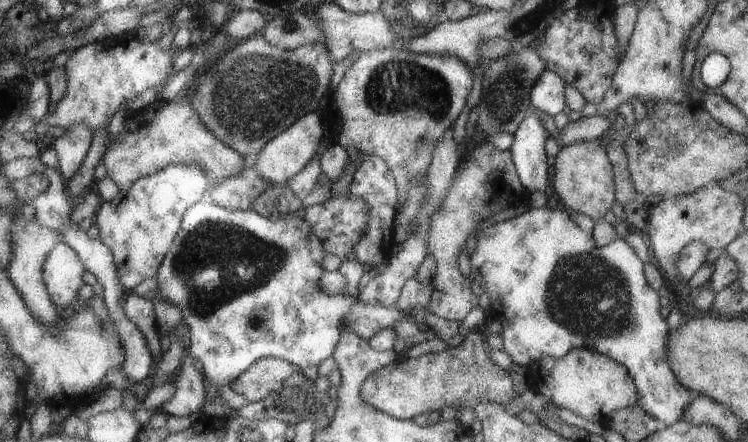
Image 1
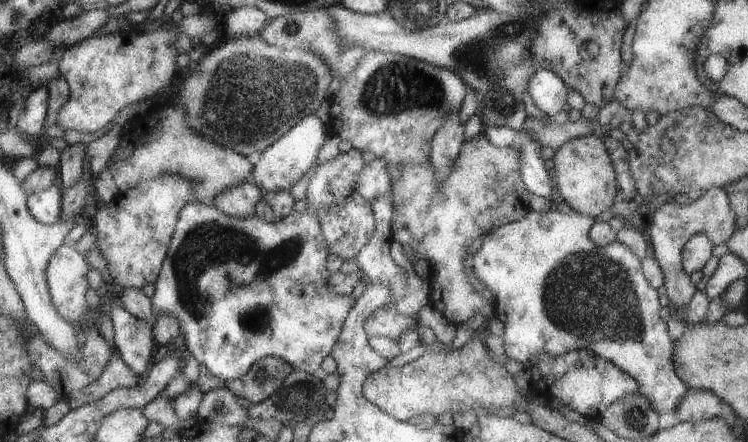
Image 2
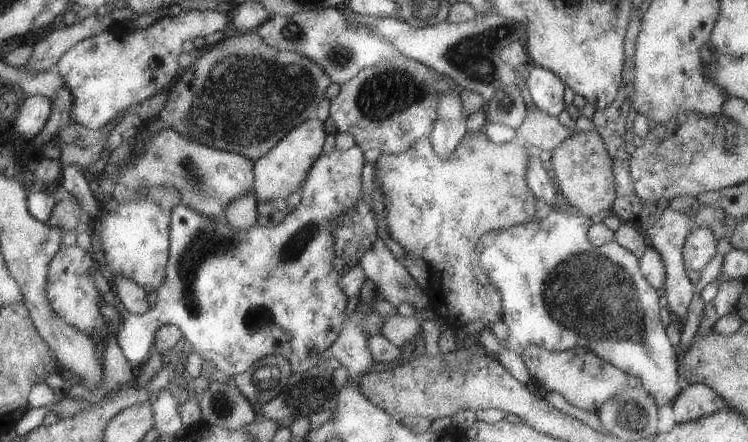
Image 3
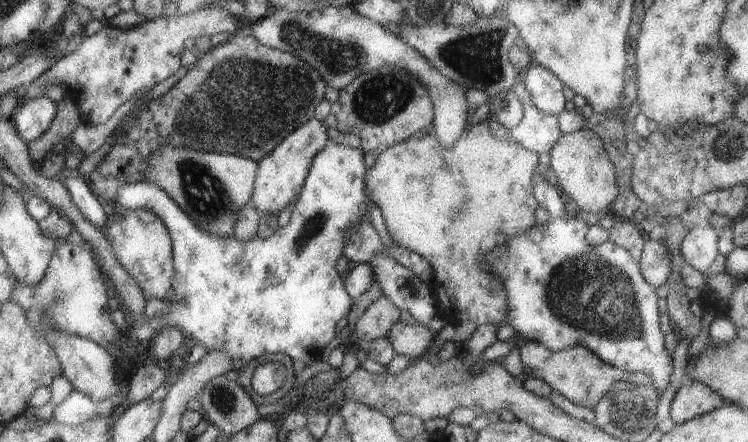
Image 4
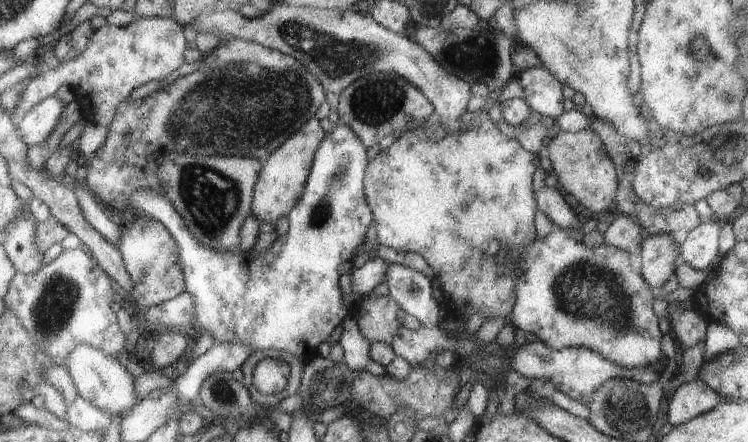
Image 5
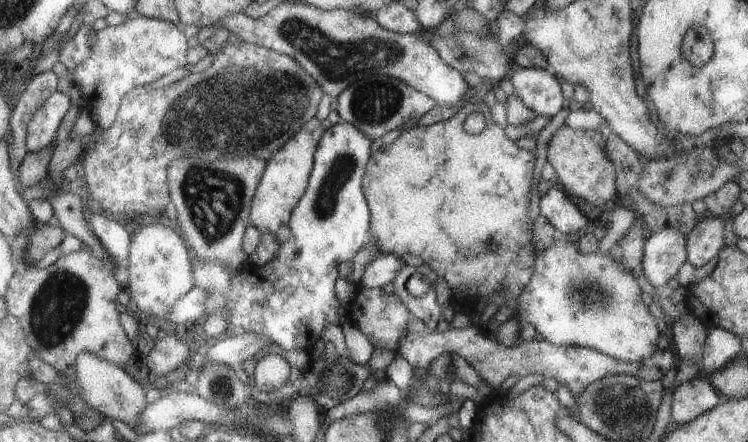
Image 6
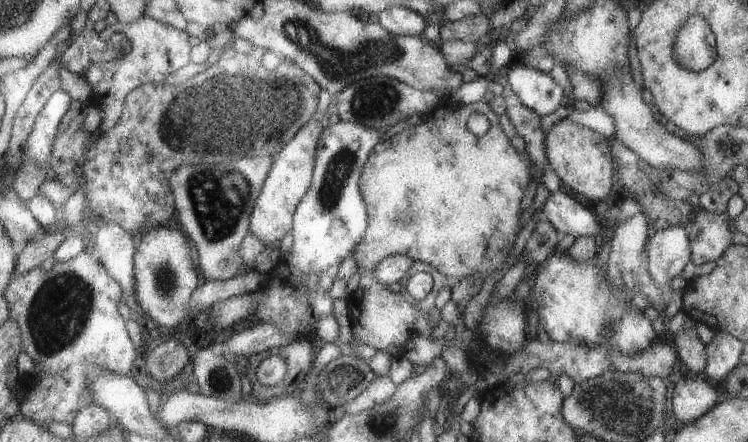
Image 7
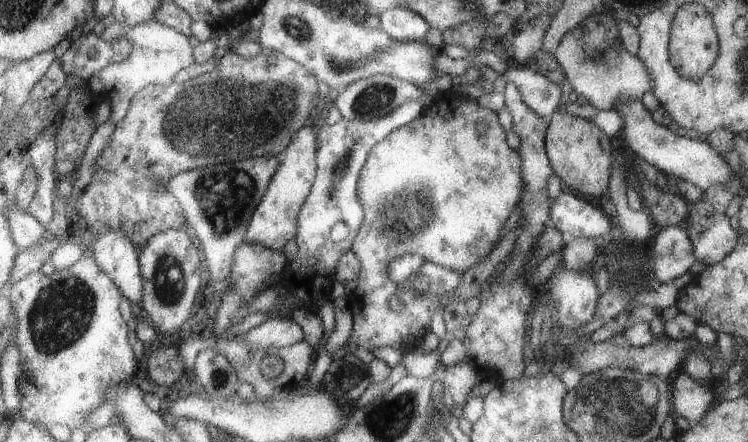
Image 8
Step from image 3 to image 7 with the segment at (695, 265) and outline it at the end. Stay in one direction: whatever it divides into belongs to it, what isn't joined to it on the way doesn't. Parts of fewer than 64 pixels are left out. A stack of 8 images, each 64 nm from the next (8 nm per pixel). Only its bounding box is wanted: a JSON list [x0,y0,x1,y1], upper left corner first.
[688,210,732,266]

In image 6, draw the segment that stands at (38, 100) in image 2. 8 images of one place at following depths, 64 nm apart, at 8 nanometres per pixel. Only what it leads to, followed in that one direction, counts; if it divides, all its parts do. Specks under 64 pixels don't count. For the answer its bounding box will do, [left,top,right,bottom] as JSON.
[27,92,73,152]

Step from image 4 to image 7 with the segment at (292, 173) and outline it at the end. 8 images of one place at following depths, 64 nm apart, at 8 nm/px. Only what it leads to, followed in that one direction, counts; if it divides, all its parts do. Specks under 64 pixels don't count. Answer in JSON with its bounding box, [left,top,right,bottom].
[251,119,326,248]

